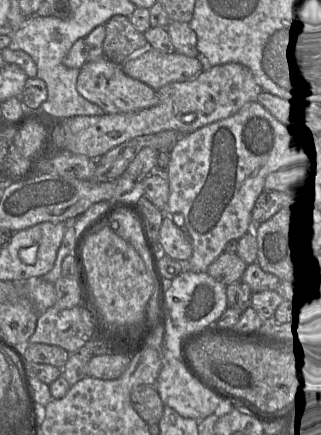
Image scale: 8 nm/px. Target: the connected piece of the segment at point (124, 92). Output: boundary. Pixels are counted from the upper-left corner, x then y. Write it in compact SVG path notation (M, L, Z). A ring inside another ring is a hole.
M105 56L98 61L87 61L80 68L76 89L83 98L99 106L105 114L136 112L151 108L158 103L157 91L127 76L122 64L114 63Z

